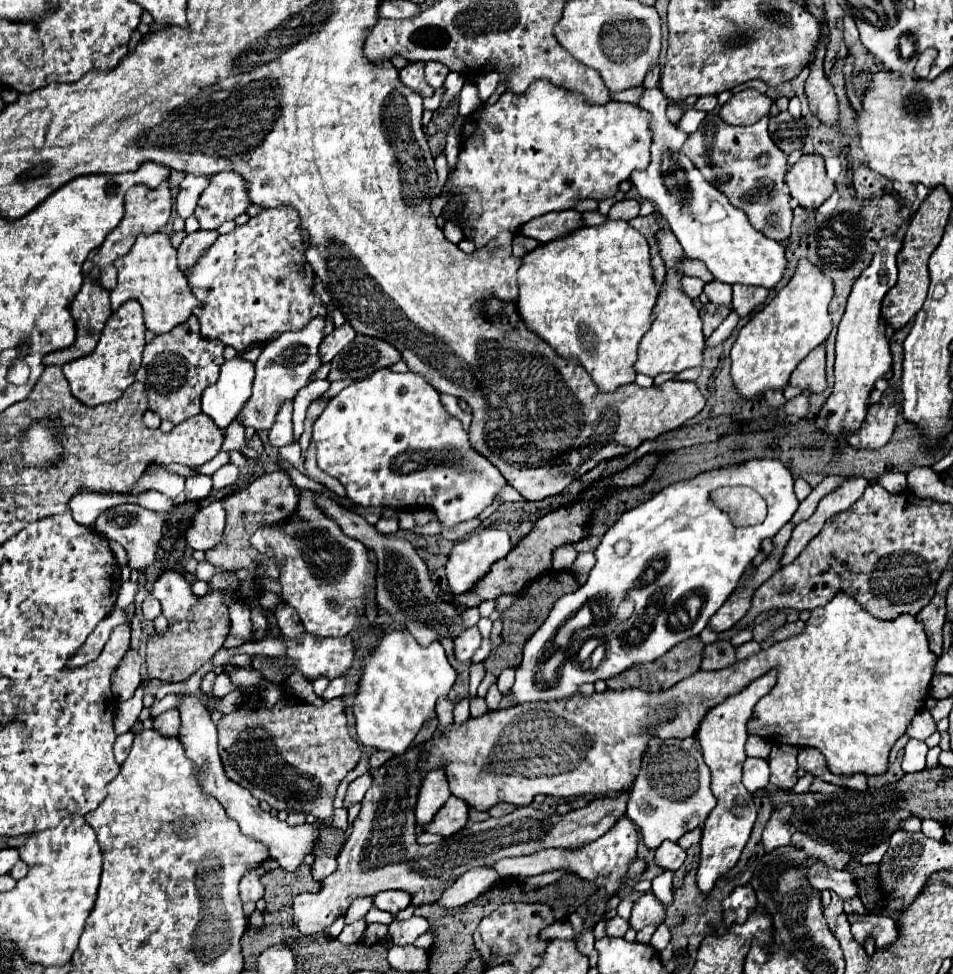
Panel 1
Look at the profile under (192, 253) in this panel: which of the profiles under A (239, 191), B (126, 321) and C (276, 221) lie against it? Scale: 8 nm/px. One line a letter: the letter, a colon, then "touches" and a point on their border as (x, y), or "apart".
A: touches (208, 229)
B: apart
C: touches (201, 253)

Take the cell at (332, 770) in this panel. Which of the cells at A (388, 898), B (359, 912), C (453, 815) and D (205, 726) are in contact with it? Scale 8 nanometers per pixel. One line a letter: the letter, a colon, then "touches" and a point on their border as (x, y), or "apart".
A: apart
B: apart
C: apart
D: touches (224, 770)

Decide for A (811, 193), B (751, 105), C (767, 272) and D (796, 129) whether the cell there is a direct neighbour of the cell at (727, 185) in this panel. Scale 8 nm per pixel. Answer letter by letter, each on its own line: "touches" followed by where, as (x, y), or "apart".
A: touches (786, 183)
B: touches (740, 125)
C: touches (725, 194)
D: touches (774, 141)

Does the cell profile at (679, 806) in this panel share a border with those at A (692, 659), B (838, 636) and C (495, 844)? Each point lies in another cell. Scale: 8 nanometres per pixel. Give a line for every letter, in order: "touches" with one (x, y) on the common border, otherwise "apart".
A: apart
B: touches (642, 759)
C: touches (627, 803)

